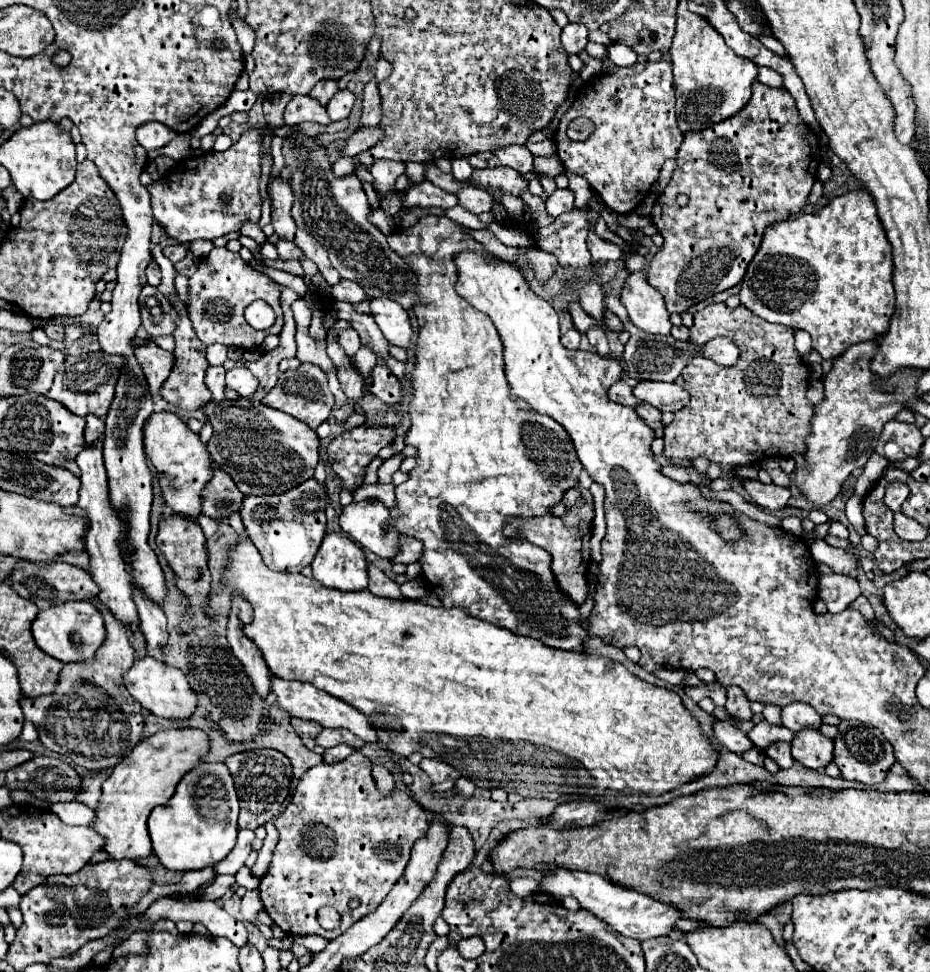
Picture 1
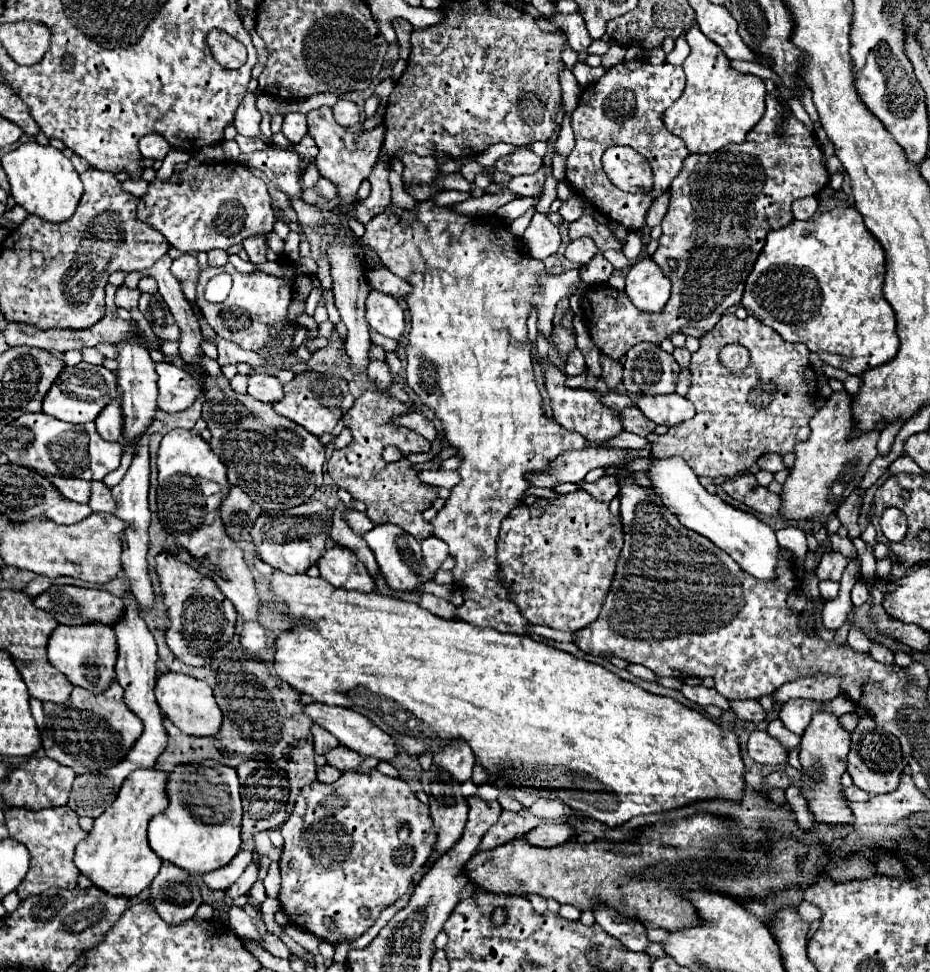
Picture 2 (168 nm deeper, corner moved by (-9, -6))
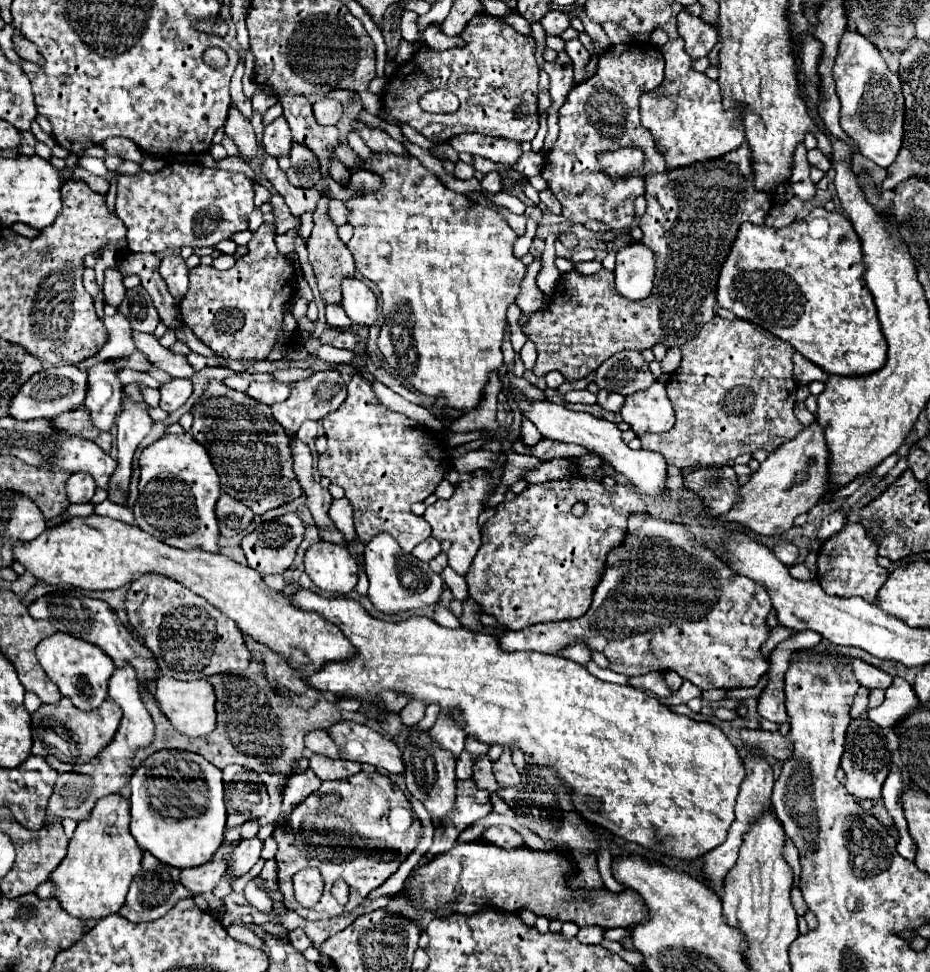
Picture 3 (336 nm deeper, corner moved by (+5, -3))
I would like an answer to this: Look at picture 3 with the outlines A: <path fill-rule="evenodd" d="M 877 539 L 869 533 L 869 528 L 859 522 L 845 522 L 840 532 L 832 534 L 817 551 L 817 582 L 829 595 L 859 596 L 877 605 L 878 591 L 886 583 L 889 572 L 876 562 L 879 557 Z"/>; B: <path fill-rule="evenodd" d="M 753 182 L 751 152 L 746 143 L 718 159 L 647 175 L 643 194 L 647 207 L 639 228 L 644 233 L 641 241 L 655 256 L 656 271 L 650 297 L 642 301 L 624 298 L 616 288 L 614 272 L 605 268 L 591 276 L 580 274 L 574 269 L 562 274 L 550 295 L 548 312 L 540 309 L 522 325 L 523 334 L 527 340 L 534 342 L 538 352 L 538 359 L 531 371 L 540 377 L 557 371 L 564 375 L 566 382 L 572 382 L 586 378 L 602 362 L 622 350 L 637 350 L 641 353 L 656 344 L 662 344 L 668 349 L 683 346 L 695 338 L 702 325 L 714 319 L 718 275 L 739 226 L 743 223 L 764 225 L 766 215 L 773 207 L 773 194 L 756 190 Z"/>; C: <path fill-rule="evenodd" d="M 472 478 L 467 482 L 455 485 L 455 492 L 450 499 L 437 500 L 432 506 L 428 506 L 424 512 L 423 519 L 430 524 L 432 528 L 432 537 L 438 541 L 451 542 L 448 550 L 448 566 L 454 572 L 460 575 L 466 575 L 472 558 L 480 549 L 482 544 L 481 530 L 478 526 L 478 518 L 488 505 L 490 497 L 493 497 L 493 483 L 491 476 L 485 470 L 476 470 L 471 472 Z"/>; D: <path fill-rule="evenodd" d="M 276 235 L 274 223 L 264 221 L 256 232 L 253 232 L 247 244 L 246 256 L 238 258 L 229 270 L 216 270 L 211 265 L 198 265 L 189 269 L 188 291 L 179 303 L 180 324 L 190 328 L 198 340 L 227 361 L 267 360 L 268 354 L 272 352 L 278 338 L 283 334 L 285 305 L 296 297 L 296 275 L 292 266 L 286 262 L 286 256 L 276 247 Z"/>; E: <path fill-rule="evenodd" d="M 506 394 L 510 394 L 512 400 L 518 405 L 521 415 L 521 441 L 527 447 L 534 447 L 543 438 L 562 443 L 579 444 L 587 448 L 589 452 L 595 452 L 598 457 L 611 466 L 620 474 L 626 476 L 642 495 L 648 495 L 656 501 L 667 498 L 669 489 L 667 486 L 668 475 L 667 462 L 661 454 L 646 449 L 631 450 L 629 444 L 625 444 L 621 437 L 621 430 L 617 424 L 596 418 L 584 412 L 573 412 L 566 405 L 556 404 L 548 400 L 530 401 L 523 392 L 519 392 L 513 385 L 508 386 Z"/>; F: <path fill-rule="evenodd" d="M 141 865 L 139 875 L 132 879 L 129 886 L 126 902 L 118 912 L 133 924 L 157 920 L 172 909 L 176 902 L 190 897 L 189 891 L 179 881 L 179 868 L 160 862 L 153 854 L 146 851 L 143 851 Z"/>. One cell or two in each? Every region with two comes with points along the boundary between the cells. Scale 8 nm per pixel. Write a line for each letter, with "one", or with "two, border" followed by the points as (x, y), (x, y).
A: one
B: one
C: one
D: one
E: two, border (522, 413), (533, 425), (544, 437)
F: one

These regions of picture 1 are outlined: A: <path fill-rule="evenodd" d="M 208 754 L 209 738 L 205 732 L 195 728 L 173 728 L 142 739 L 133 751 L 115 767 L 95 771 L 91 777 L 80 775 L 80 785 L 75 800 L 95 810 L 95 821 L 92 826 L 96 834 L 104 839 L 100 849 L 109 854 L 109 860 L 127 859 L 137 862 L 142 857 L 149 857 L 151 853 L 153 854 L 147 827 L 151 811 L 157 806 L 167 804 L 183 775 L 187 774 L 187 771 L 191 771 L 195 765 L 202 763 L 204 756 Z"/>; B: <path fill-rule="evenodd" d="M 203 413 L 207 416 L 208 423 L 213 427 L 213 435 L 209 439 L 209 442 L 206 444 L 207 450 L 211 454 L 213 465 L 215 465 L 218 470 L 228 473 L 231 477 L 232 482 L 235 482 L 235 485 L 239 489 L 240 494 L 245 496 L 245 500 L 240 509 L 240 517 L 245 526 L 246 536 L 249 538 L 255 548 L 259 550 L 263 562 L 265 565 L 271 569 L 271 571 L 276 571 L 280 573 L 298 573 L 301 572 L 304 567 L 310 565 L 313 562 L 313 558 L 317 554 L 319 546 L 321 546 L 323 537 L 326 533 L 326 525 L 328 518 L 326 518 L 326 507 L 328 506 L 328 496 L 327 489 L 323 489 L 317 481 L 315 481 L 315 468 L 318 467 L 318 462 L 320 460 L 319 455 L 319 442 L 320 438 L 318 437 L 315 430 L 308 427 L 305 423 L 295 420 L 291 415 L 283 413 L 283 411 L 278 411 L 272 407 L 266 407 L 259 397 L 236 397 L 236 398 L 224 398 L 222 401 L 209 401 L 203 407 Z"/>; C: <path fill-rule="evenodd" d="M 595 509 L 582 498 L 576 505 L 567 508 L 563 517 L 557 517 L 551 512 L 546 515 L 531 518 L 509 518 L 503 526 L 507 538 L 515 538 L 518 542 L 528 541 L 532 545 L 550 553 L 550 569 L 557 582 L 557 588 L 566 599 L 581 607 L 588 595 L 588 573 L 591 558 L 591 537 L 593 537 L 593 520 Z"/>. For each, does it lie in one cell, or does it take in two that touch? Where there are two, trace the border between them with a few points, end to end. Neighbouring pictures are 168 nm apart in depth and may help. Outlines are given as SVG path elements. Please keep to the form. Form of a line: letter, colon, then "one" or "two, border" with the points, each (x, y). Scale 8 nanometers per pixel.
A: two, border (112, 768), (110, 774), (101, 784), (101, 792), (95, 810)
B: two, border (313, 478), (308, 478), (301, 484), (280, 494), (245, 496)
C: one

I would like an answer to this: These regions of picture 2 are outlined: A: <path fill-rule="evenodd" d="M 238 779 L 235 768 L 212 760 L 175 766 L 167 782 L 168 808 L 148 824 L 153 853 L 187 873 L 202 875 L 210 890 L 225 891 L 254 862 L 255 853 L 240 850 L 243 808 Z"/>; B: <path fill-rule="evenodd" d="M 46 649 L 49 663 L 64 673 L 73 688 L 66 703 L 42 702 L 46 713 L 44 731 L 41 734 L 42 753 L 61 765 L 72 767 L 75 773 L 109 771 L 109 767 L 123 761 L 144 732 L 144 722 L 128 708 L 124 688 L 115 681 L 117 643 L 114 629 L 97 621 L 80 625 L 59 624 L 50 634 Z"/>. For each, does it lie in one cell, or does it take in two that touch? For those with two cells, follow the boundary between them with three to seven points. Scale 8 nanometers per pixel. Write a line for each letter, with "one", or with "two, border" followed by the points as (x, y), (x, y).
A: two, border (239, 849), (225, 865), (202, 875)
B: two, border (114, 680), (98, 692), (89, 691), (79, 685), (73, 686)

